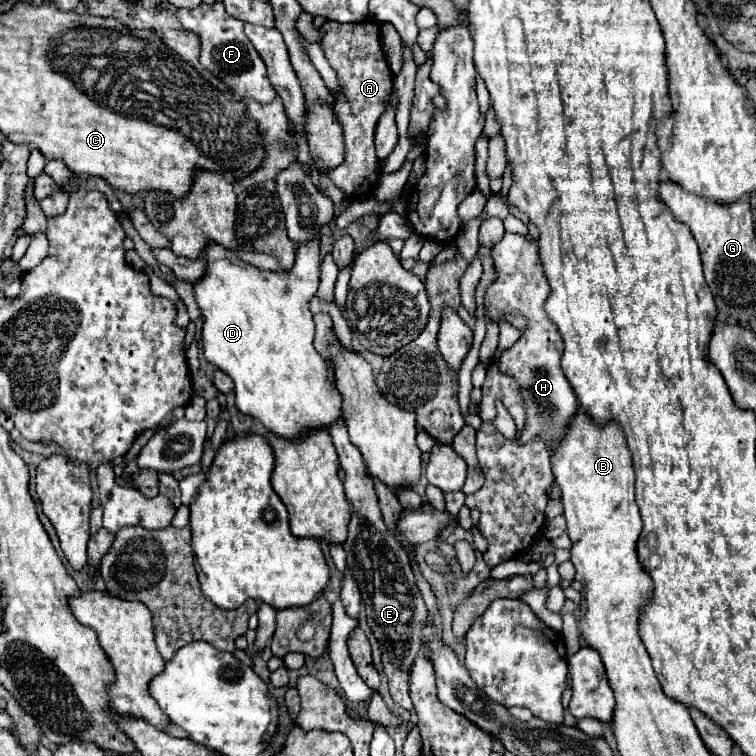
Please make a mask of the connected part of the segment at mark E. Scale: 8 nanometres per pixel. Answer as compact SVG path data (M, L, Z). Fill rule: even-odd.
M336 420L328 426L328 432L334 440L334 448L340 458L340 466L346 470L346 500L350 504L350 524L348 524L348 538L344 542L346 552L346 568L352 572L362 602L366 608L368 626L372 628L374 636L382 644L382 662L384 662L384 674L388 676L388 688L396 704L404 706L406 710L412 710L412 700L408 694L408 668L412 666L412 660L416 658L420 650L420 620L428 616L426 604L422 600L420 590L416 588L414 574L410 568L410 560L406 556L406 550L402 544L388 532L382 512L378 508L374 486L368 478L368 472L364 468L362 454L354 448L354 444L348 438L344 420Z

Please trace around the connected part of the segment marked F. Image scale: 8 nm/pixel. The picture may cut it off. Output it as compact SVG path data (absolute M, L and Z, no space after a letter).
M202 2L192 10L178 10L176 16L184 30L194 32L200 38L200 64L208 72L212 72L222 84L226 84L236 98L256 100L262 106L270 104L276 98L276 92L268 82L266 66L260 52L252 46L252 42L244 34L242 28L244 24L224 12L222 2L214 2L214 4Z

